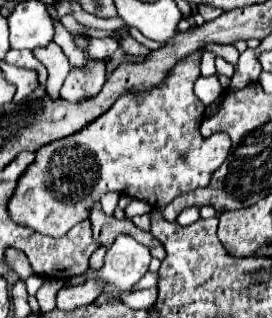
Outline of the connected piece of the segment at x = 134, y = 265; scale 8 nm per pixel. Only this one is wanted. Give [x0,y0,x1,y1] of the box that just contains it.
[86,234,150,296]

